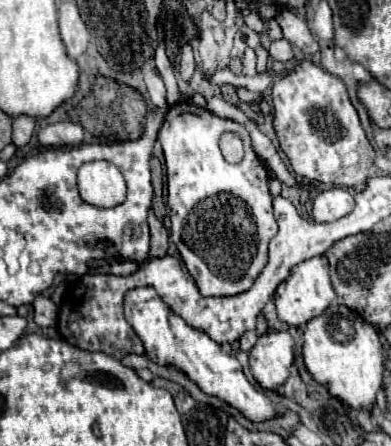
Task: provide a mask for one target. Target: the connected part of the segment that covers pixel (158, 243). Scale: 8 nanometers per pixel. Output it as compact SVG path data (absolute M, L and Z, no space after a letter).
M149 212L149 228L151 228L151 250L149 250L149 258L163 257L168 253L169 248L169 234L163 226L163 222Z

